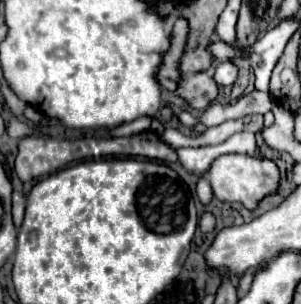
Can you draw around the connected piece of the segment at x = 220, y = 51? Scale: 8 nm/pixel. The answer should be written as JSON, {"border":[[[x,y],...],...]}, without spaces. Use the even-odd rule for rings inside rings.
{"border":[[[214,41],[214,43],[210,45],[210,51],[212,51],[212,55],[214,55],[218,61],[224,61],[224,57],[226,57],[226,59],[232,59],[232,57],[234,57],[234,47],[232,47],[232,45],[226,45],[226,43],[222,43],[222,41]]]}

